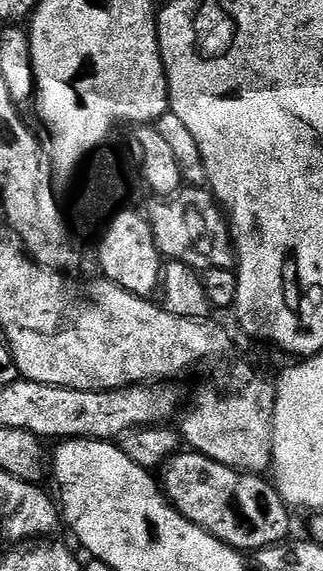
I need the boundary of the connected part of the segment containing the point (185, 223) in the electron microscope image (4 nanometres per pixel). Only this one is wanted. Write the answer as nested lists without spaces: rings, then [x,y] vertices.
[[[191,185],[166,201],[153,203],[155,204],[145,211],[145,218],[151,225],[155,248],[159,250],[160,256],[194,267],[200,273],[209,269],[232,270],[233,244],[227,216],[210,190]]]

